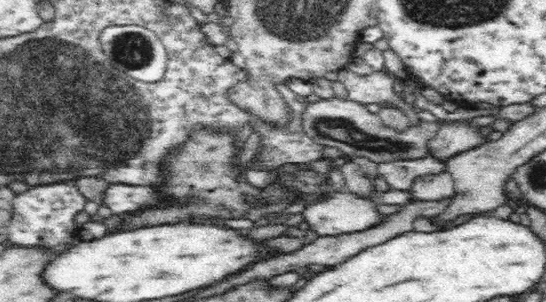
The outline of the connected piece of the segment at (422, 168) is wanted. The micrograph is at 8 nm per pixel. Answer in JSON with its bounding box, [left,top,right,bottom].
[377,155,446,191]

